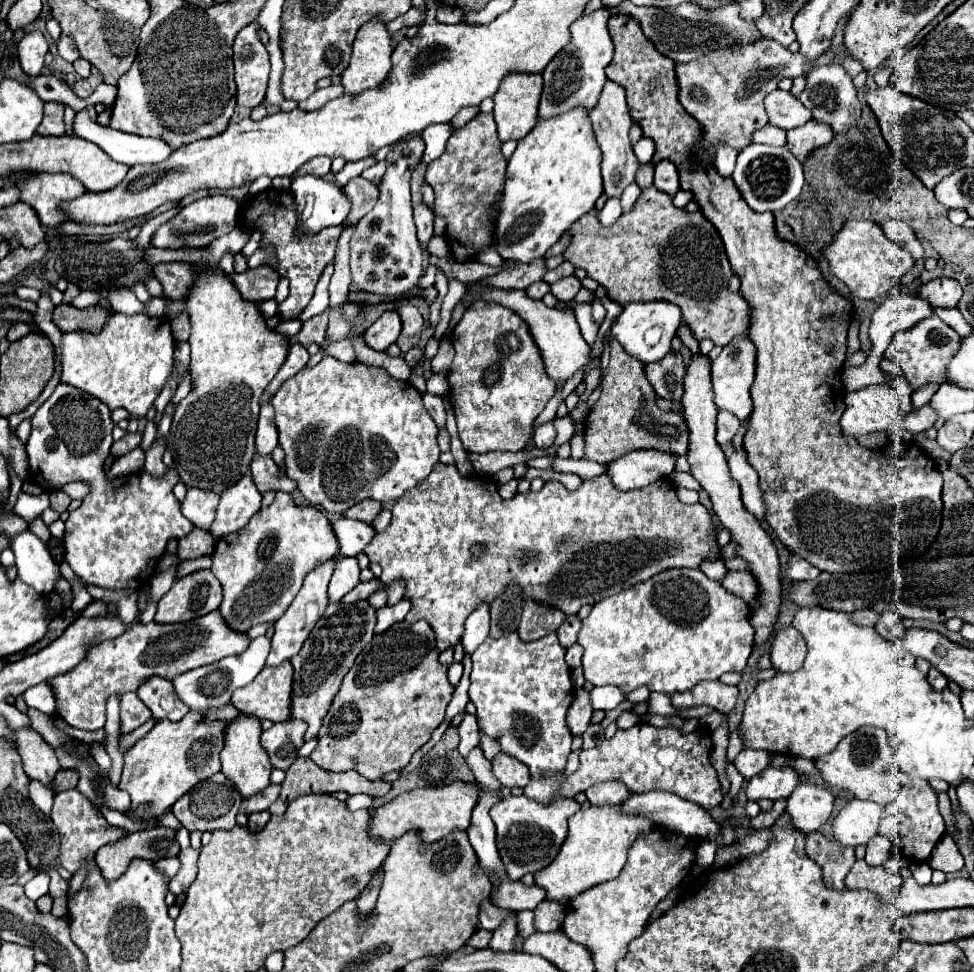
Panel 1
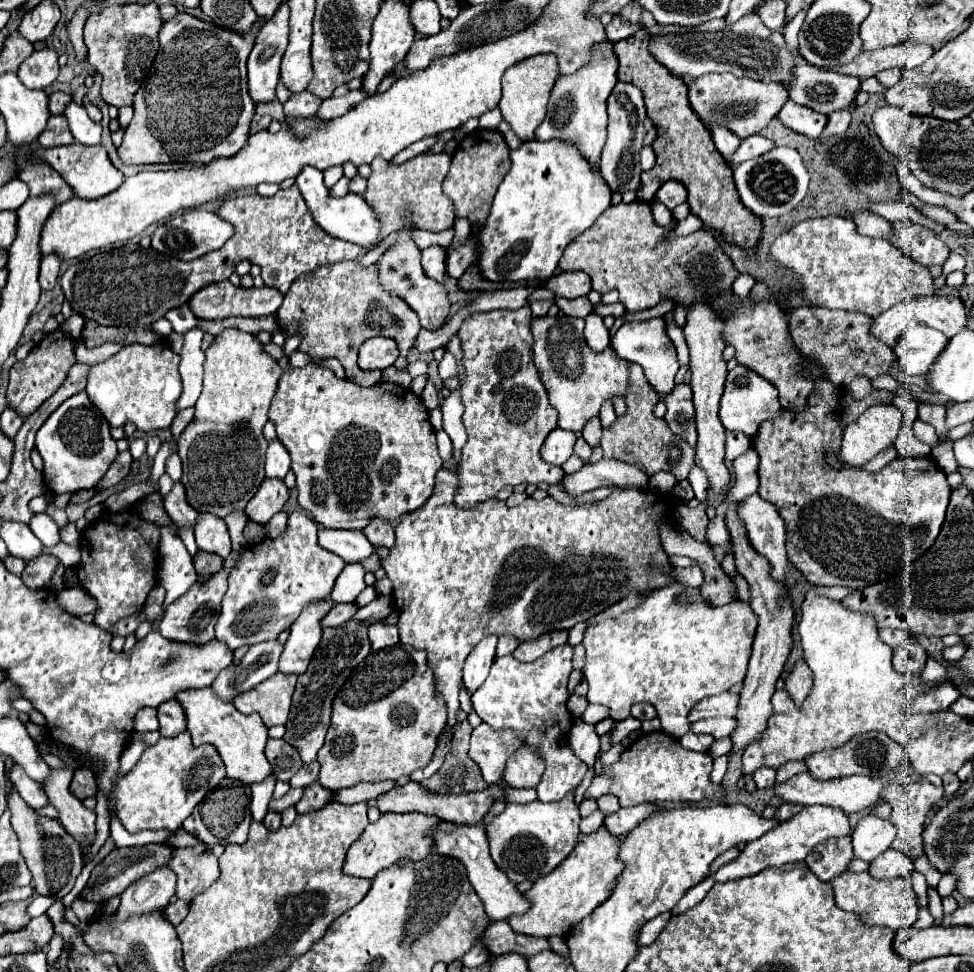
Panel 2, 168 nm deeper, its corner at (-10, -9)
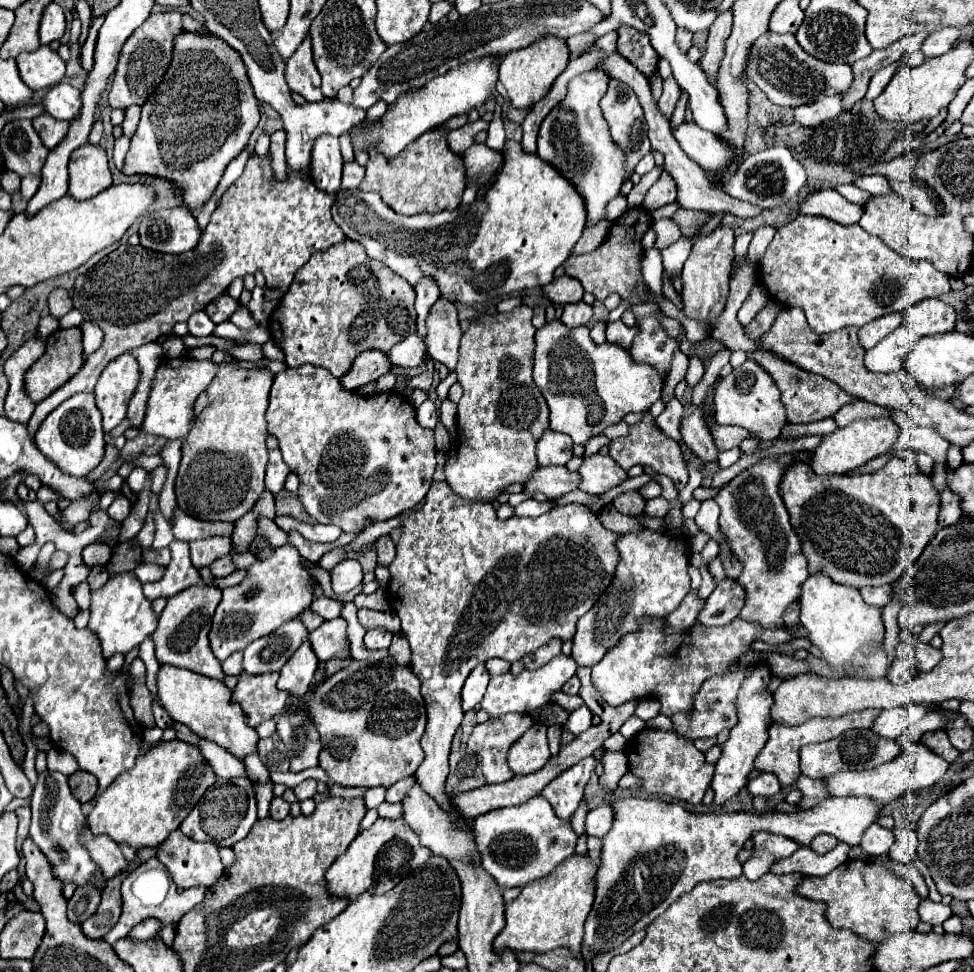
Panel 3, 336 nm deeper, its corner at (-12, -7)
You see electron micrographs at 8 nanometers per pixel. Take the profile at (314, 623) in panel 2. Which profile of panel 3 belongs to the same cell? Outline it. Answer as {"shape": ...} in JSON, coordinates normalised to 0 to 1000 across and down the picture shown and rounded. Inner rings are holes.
{"shape":[[[316,658],[306,667],[304,675],[300,675],[294,685],[287,689],[285,708],[298,712],[300,716],[312,716],[322,700],[322,691],[326,687],[324,673],[320,671],[320,665]]]}

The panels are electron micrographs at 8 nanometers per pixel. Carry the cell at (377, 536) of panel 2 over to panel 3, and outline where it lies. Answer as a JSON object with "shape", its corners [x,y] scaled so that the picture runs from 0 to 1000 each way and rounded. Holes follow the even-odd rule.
{"shape":[[[390,551],[386,556],[386,566],[388,566],[388,580],[400,582],[405,572],[407,572],[407,562],[405,562],[402,553],[400,551]]]}

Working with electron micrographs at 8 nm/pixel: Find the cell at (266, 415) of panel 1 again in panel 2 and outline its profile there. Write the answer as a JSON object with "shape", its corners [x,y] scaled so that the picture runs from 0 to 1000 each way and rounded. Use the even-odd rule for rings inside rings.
{"shape":[[[283,451],[277,453],[275,463],[273,463],[273,490],[292,492],[296,484],[298,484],[298,467]]]}

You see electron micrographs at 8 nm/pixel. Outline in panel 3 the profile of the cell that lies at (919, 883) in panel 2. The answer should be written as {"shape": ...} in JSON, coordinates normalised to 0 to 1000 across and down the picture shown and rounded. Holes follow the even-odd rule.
{"shape":[[[947,926],[947,930],[945,930],[945,947],[947,947],[947,949],[953,949],[953,951],[957,951],[957,953],[967,951],[967,949],[973,947],[975,942],[977,942],[975,932],[961,930],[961,928],[957,928],[957,926]]]}

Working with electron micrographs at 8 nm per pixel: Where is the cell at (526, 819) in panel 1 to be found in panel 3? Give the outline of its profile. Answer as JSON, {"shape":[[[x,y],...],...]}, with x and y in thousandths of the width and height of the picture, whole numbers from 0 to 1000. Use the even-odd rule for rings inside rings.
{"shape":[[[550,819],[534,829],[511,831],[487,842],[489,870],[493,872],[495,893],[513,909],[513,914],[526,914],[530,909],[542,909],[565,899],[577,885],[589,879],[593,860],[587,850],[573,844],[563,823]]]}

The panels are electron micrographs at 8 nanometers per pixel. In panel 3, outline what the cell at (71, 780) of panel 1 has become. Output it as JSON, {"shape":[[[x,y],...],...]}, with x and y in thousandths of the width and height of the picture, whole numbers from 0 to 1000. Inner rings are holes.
{"shape":[[[80,792],[76,794],[72,800],[72,811],[74,811],[74,817],[86,827],[86,825],[92,825],[99,815],[101,815],[101,802],[99,798],[86,794],[86,792]]]}

